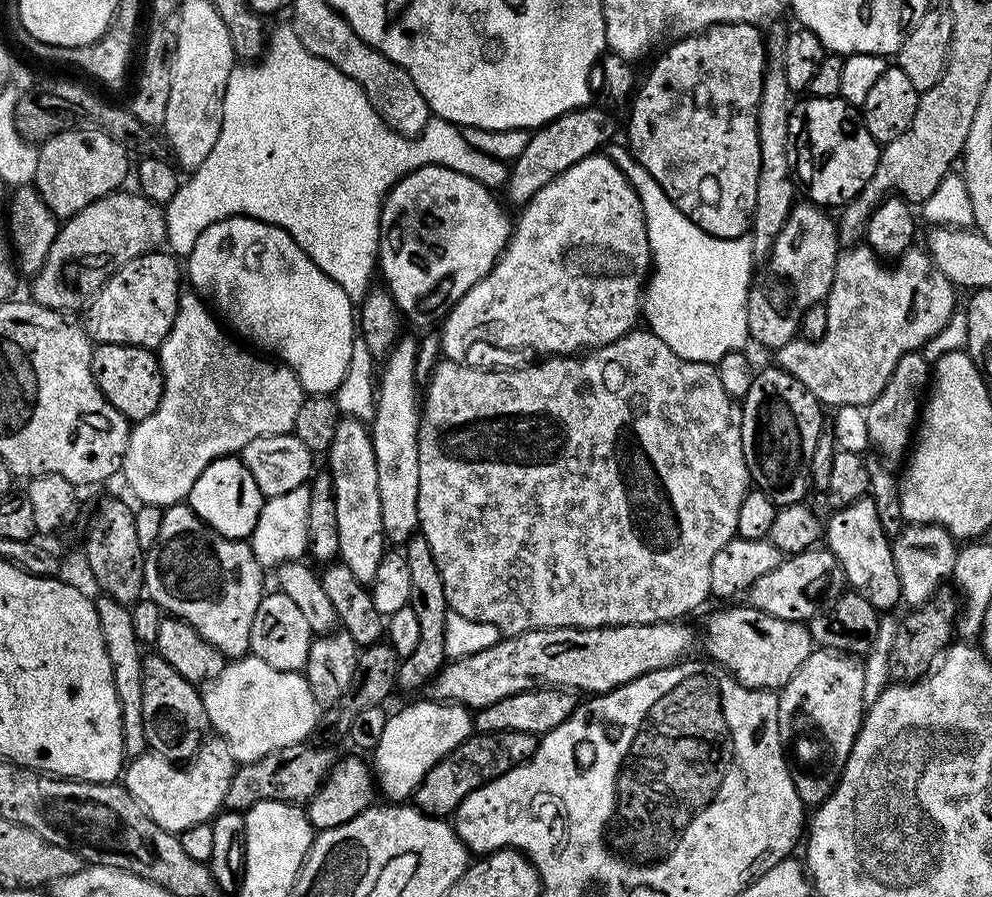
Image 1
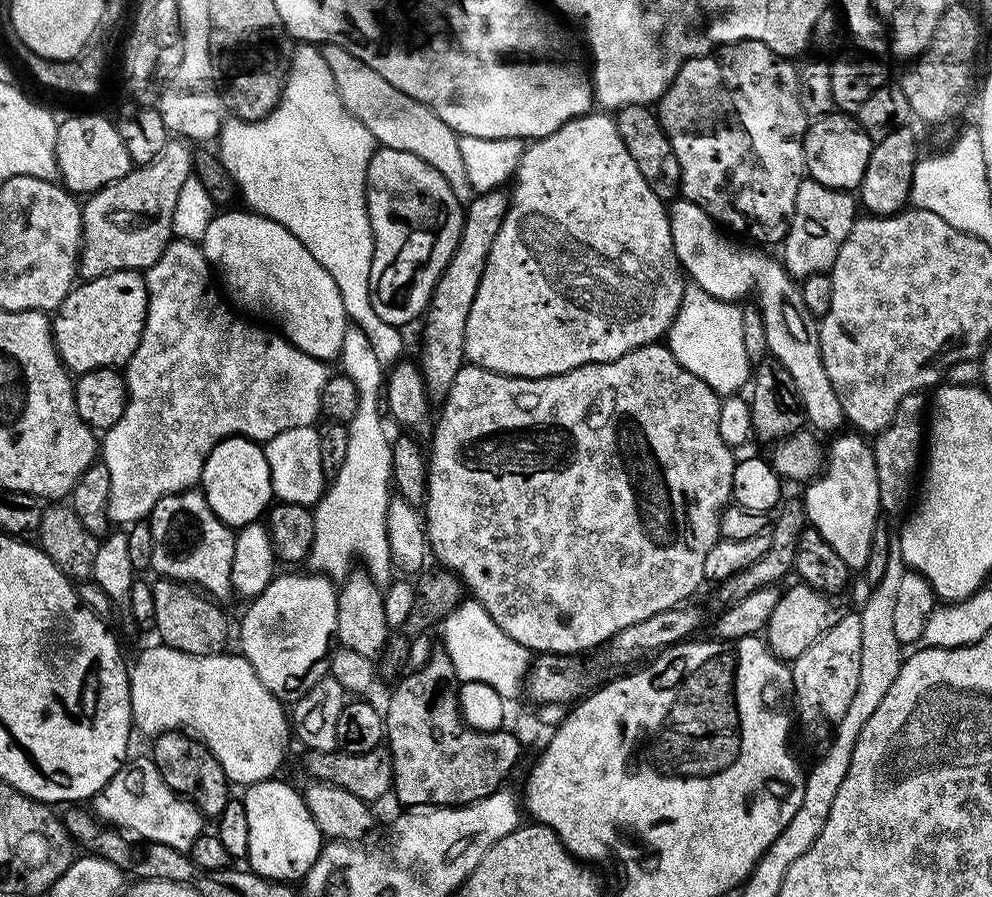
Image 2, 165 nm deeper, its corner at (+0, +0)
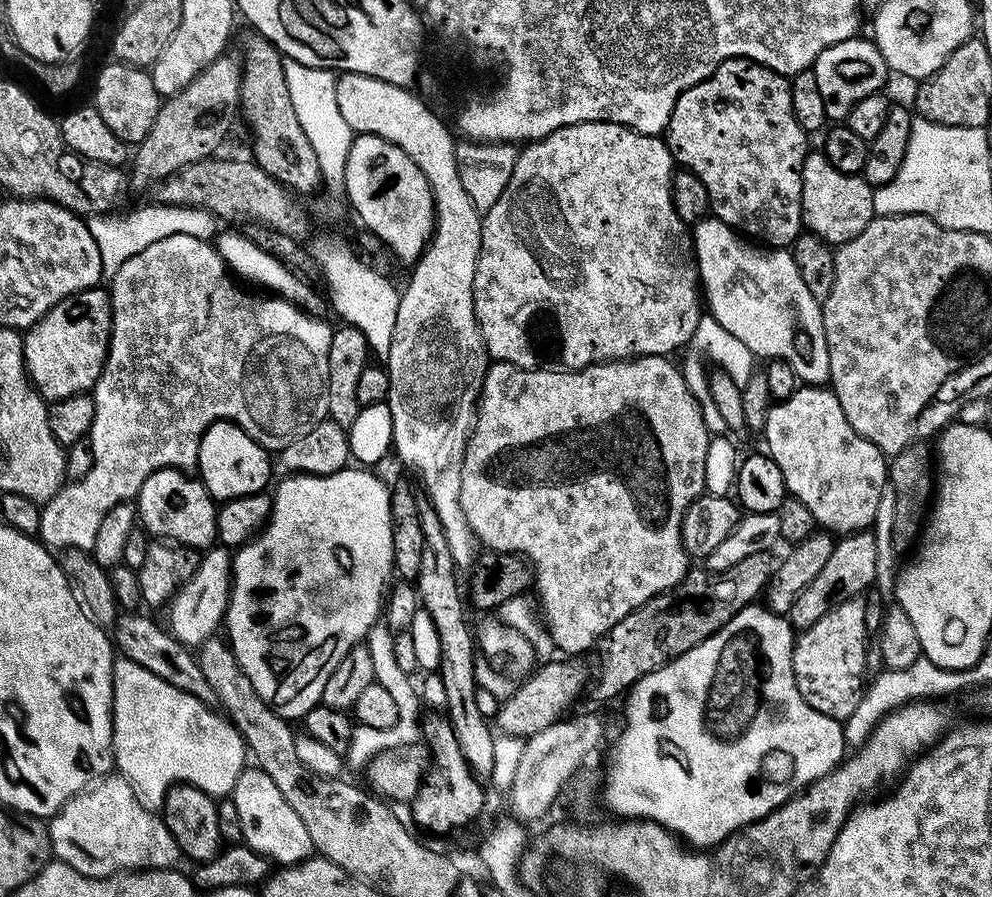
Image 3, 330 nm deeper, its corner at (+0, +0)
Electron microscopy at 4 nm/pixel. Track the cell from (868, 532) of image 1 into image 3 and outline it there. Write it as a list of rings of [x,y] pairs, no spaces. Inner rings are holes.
[[[800,386],[790,398],[775,401],[768,411],[762,439],[768,443],[767,455],[778,462],[778,470],[782,470],[788,496],[810,506],[810,514],[814,514],[821,529],[833,534],[847,534],[873,527],[882,488],[888,484],[886,457],[874,442],[862,438],[862,434],[846,422],[846,414],[842,414],[842,406],[838,406],[838,398],[831,387]]]

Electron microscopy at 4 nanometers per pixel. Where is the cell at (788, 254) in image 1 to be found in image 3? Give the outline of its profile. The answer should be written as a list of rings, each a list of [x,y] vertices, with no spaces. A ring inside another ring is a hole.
[[[809,151],[802,166],[802,214],[800,219],[809,233],[826,243],[839,246],[858,238],[874,217],[874,189],[864,181],[863,175],[843,172],[824,156],[823,151]]]

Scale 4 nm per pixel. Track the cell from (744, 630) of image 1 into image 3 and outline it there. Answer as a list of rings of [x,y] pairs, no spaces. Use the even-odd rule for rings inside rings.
[[[872,530],[841,535],[836,540],[834,554],[830,554],[830,562],[822,566],[818,578],[814,578],[814,582],[810,582],[810,586],[806,586],[806,590],[798,594],[794,606],[790,606],[786,617],[788,623],[796,630],[814,626],[814,622],[818,622],[818,618],[822,618],[822,614],[826,614],[834,606],[859,597],[873,587],[876,582],[876,569],[877,543]]]

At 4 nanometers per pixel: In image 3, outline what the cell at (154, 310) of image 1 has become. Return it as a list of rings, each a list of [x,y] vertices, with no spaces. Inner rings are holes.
[[[104,286],[70,294],[23,333],[24,368],[45,402],[91,393],[104,373],[112,333],[112,298]]]

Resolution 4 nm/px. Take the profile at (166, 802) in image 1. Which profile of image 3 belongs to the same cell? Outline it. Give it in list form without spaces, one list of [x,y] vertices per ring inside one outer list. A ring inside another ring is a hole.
[[[109,774],[87,790],[72,796],[59,812],[47,821],[48,837],[52,843],[52,854],[66,866],[94,878],[115,876],[125,870],[151,870],[154,868],[172,868],[175,860],[181,859],[178,842],[170,834],[163,819],[155,811],[147,808],[136,795],[136,790],[127,777],[121,774]]]

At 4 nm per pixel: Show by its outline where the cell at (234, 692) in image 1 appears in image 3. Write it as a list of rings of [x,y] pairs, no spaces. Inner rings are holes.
[[[119,657],[113,661],[112,757],[117,771],[127,777],[136,795],[152,811],[164,805],[164,796],[177,783],[192,784],[217,798],[231,795],[248,762],[247,744],[231,721],[192,694],[168,684],[140,664]]]

